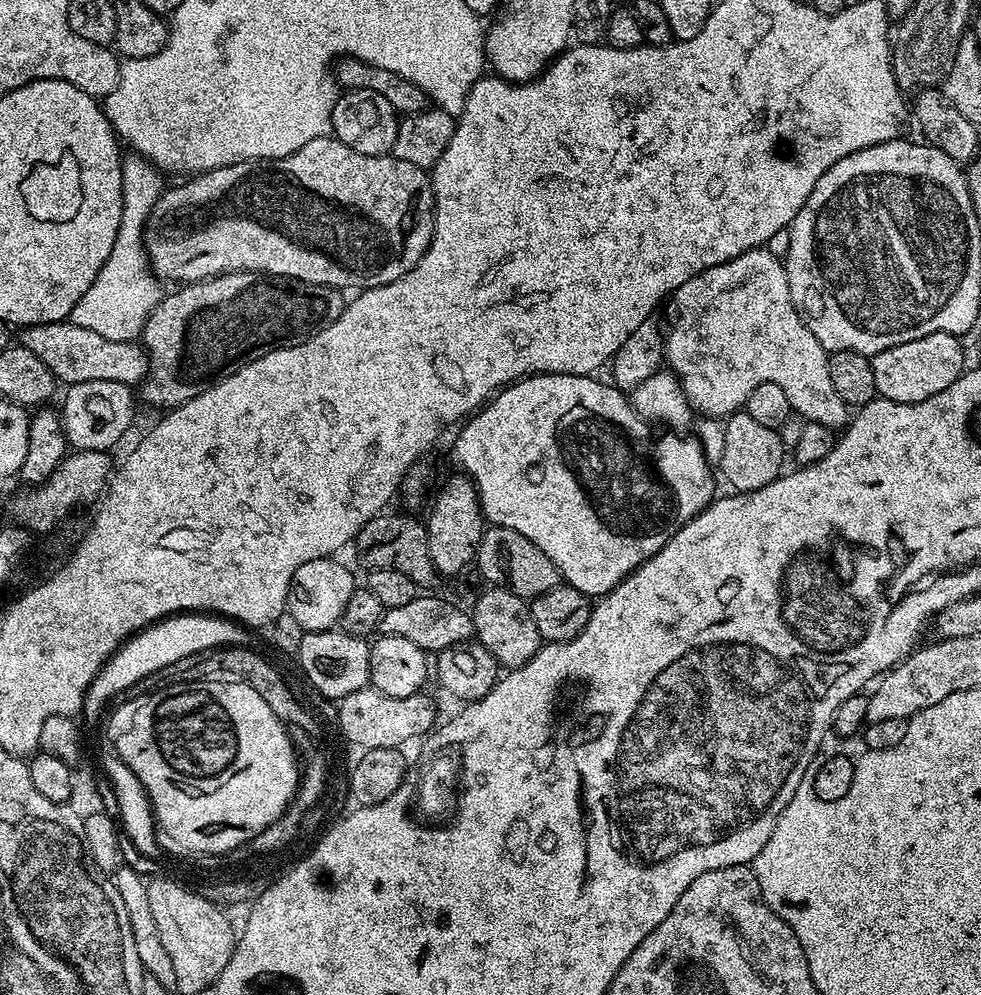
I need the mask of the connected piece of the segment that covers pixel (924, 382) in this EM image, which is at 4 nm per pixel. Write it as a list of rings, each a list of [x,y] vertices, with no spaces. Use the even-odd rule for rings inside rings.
[[[945,332],[926,334],[926,338],[918,338],[914,342],[902,342],[898,346],[890,346],[870,357],[874,366],[874,386],[879,399],[890,402],[913,404],[926,402],[926,398],[934,398],[934,394],[942,394],[946,386],[954,383],[964,371],[964,348],[961,337],[951,336]]]

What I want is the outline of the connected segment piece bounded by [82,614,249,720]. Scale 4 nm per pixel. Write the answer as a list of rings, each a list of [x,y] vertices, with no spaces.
[[[173,614],[155,624],[148,625],[147,628],[125,640],[116,649],[116,653],[104,663],[84,696],[82,716],[88,720],[98,719],[100,711],[107,706],[108,700],[114,699],[119,692],[134,687],[139,680],[147,681],[155,672],[182,658],[190,658],[190,654],[198,654],[202,650],[221,646],[247,645],[249,633],[239,632],[239,630],[244,631],[231,619],[219,614]]]

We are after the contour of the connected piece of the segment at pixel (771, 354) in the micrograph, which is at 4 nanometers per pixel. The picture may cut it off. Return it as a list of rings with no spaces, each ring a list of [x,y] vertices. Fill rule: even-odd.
[[[767,247],[752,248],[746,254],[738,254],[738,258],[730,258],[730,262],[702,270],[702,274],[690,278],[690,282],[682,282],[667,301],[667,308],[666,364],[680,379],[689,405],[695,411],[697,408],[708,418],[727,418],[743,409],[754,386],[774,382],[782,386],[786,398],[790,398],[793,413],[806,422],[833,430],[843,429],[849,423],[849,405],[838,398],[838,390],[834,390],[834,381],[830,379],[830,353],[804,325],[804,319],[790,298],[784,260],[768,251]]]

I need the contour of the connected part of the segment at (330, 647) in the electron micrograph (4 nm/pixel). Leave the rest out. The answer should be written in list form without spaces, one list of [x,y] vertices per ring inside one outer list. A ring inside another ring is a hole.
[[[343,630],[330,632],[305,632],[302,646],[298,653],[300,668],[304,676],[332,702],[338,702],[346,694],[354,694],[358,690],[369,687],[370,654],[372,649],[367,639],[351,636]]]

